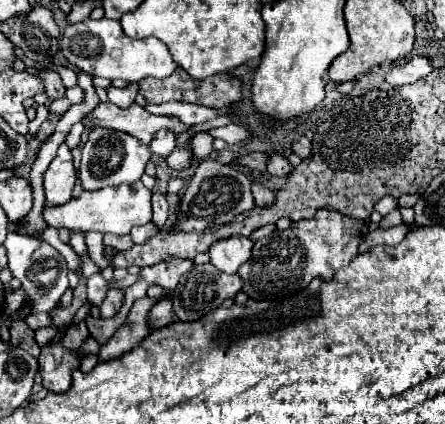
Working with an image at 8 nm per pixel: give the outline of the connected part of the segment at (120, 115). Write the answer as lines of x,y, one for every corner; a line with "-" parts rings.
110,101
108,103
100,103
82,123
88,129
100,125
100,127
124,131
124,133
140,139
144,145
148,145
150,137
162,127
170,129
176,135
180,135
180,133
184,133
188,129
178,117
152,115
144,107
140,107
138,103
132,103
126,109
120,109
118,105
114,105

